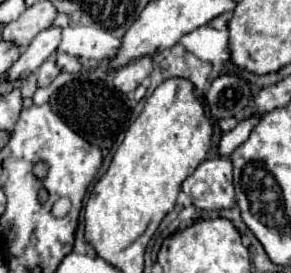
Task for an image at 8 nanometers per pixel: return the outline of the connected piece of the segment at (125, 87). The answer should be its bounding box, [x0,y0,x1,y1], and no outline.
[113,57,153,93]

